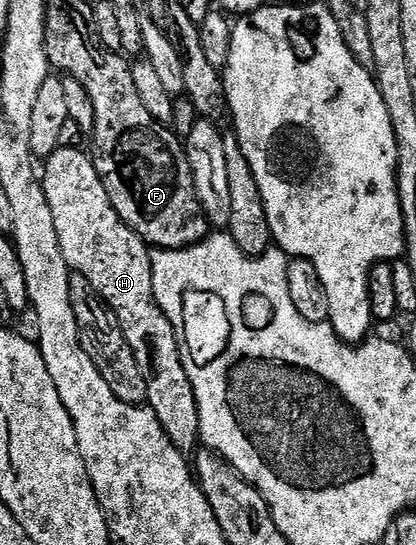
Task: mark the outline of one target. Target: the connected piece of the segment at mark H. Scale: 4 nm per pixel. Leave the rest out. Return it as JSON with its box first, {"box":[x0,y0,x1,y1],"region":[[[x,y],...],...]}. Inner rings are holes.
{"box":[42,147,201,455],"region":[[[61,147],[53,151],[42,165],[42,184],[44,186],[44,194],[50,203],[50,215],[54,215],[54,229],[58,231],[58,243],[62,247],[62,255],[66,259],[69,270],[72,273],[81,273],[86,275],[86,279],[90,279],[90,283],[95,287],[100,295],[100,300],[112,310],[116,321],[120,324],[120,329],[126,335],[126,339],[130,343],[130,347],[136,352],[136,358],[140,364],[140,370],[144,372],[144,378],[148,384],[148,399],[147,404],[150,406],[153,413],[156,414],[158,420],[162,423],[162,427],[166,431],[166,435],[170,439],[170,443],[174,443],[174,447],[179,453],[192,455],[197,452],[198,446],[201,444],[200,436],[200,412],[198,411],[198,403],[194,395],[194,387],[190,383],[190,375],[186,375],[186,367],[184,366],[184,356],[180,353],[180,339],[172,321],[167,315],[162,312],[160,305],[156,301],[154,295],[154,283],[152,282],[152,254],[149,246],[139,237],[136,232],[129,227],[118,215],[118,211],[114,211],[114,207],[110,203],[110,195],[106,195],[106,187],[100,178],[100,172],[96,170],[96,162],[91,156],[88,157],[80,149],[67,149]]]}

